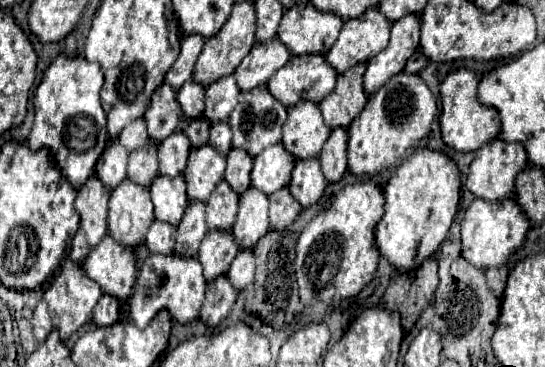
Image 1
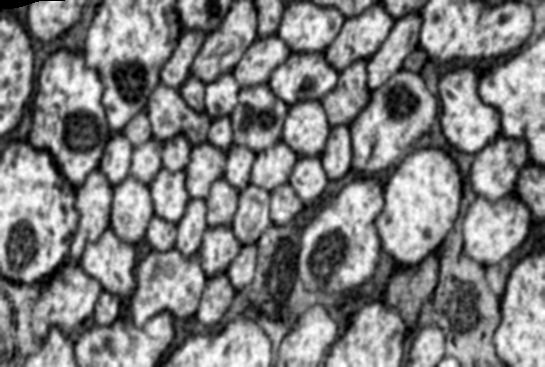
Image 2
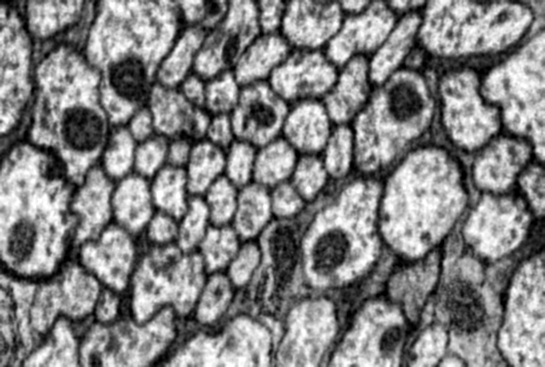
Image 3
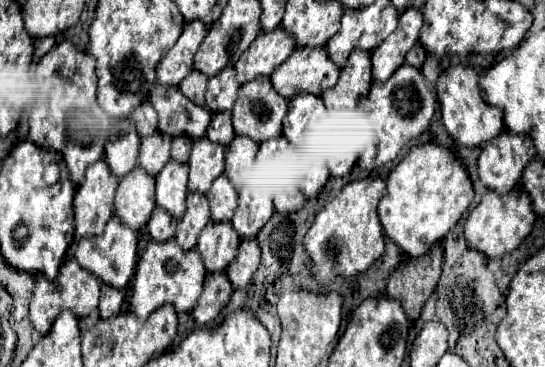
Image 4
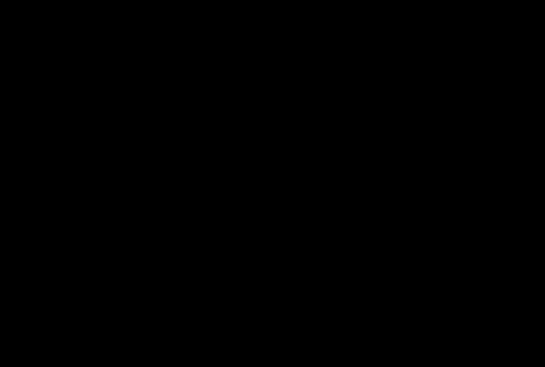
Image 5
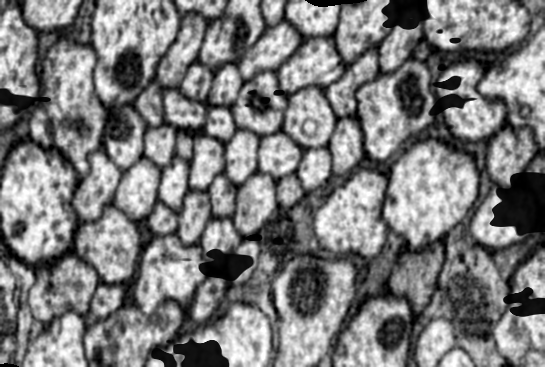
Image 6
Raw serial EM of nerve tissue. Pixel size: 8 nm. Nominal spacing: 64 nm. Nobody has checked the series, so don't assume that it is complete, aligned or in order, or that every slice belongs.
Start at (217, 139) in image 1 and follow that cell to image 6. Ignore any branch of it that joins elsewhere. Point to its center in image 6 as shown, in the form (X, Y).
(220, 124)

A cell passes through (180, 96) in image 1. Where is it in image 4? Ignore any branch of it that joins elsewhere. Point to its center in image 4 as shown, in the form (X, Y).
(194, 86)

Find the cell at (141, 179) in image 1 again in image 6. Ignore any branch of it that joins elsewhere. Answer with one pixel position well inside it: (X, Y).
(160, 142)

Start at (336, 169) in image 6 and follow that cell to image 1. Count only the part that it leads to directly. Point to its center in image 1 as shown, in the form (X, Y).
(334, 157)

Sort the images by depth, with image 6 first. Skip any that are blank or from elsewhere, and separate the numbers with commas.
6, 4, 3, 2, 1

